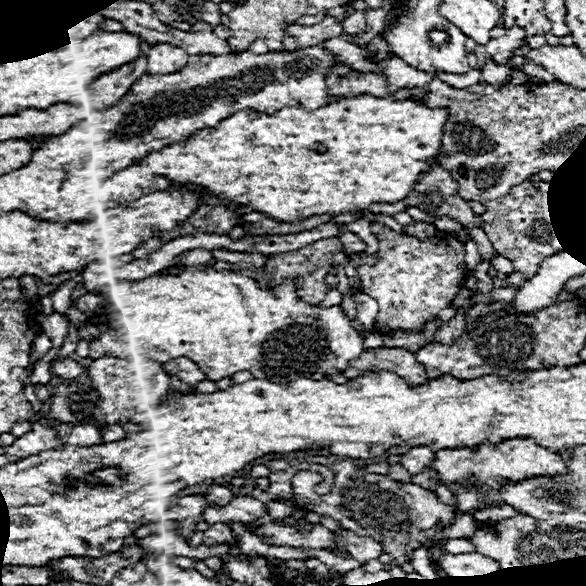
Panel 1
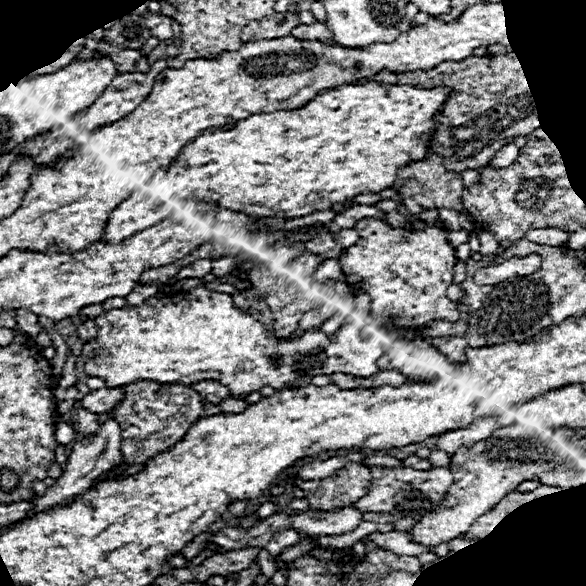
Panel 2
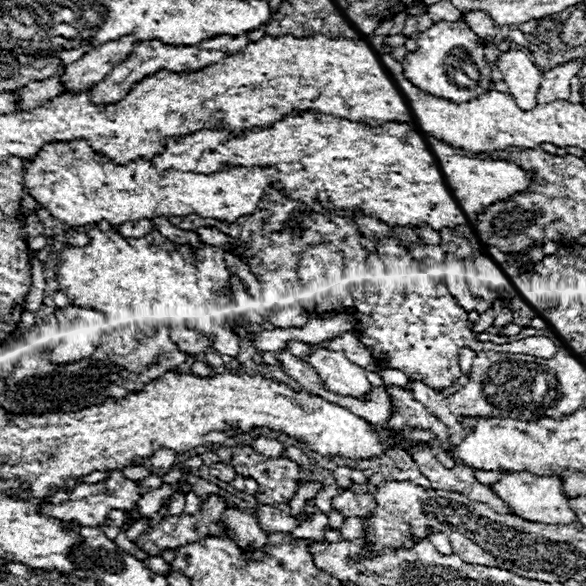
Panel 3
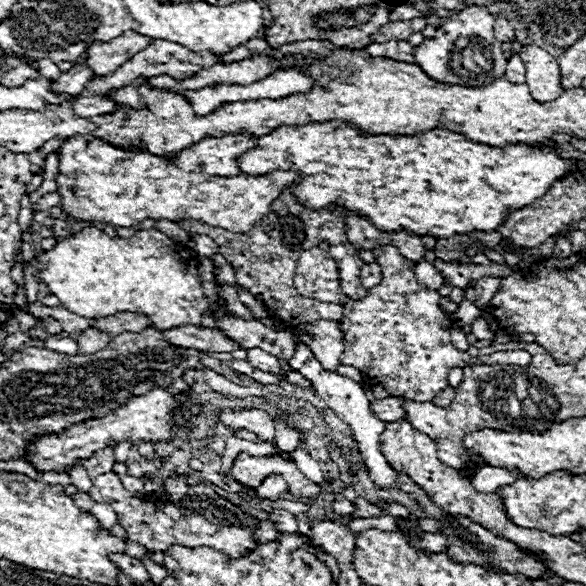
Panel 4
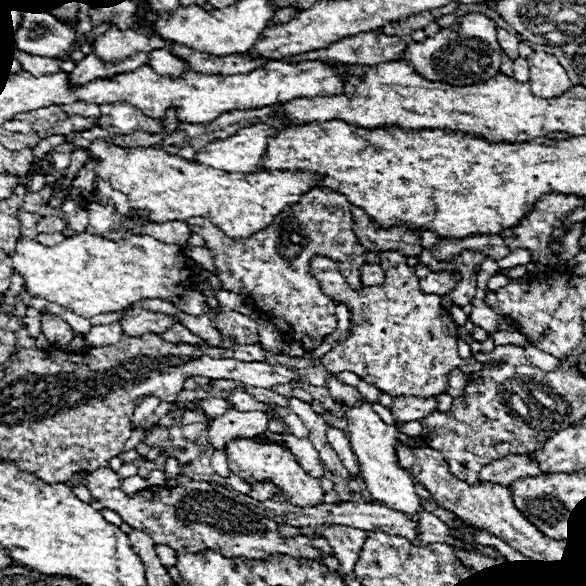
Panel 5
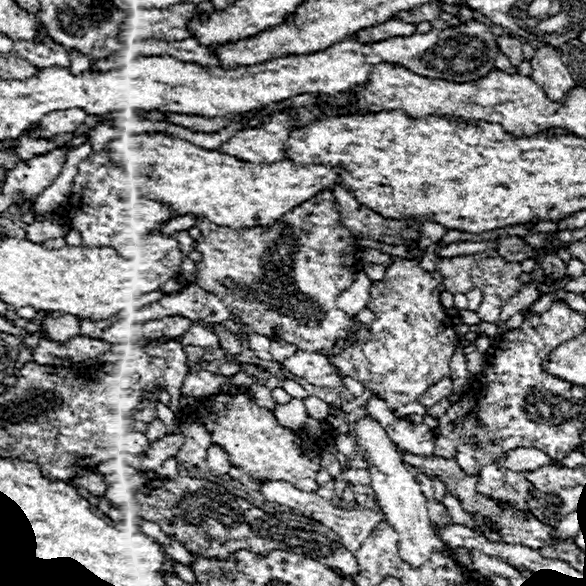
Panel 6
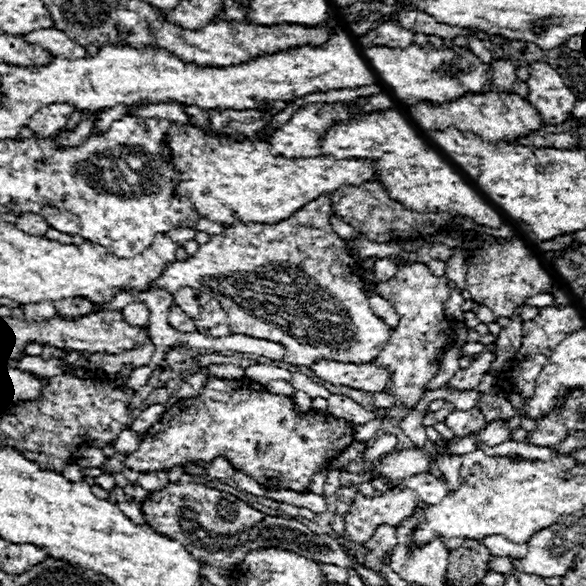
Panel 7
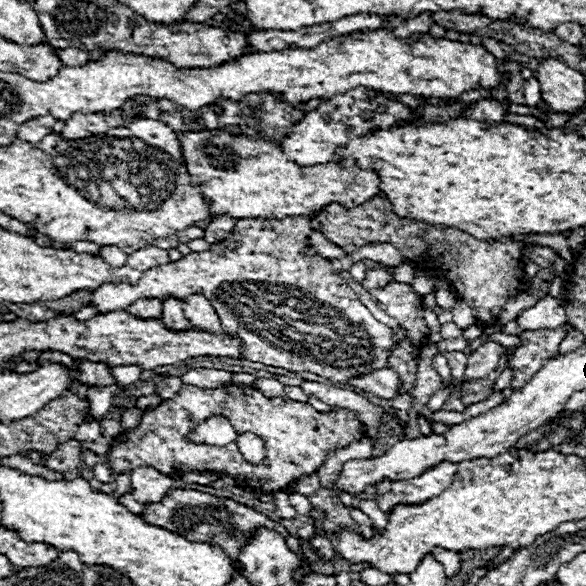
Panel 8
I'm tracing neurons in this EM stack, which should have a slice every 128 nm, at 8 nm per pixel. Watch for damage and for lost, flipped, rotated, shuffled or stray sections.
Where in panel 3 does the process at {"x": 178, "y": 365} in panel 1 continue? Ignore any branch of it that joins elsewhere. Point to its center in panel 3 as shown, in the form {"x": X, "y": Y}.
{"x": 189, "y": 340}

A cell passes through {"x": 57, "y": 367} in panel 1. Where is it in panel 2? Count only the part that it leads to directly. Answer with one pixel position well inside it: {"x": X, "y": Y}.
{"x": 103, "y": 401}

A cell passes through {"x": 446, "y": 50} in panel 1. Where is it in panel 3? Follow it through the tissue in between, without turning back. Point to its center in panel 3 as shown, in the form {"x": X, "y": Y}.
{"x": 428, "y": 68}

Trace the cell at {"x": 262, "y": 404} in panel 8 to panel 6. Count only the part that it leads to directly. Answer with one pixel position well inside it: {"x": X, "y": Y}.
{"x": 267, "y": 453}

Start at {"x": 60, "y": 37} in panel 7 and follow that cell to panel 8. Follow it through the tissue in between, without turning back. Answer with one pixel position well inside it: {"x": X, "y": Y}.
{"x": 76, "y": 58}

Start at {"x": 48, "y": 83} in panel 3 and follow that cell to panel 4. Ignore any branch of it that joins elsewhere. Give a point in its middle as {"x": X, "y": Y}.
{"x": 73, "y": 83}

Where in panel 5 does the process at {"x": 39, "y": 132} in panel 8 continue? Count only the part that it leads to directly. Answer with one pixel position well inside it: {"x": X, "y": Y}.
{"x": 85, "y": 111}

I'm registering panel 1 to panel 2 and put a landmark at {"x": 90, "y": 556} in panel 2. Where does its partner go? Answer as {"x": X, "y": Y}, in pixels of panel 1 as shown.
{"x": 46, "y": 520}

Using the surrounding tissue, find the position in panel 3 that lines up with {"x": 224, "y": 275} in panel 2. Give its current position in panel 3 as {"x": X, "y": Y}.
{"x": 234, "y": 244}

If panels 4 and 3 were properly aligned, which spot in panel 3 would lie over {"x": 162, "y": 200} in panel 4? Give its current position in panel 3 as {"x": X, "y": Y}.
{"x": 161, "y": 198}

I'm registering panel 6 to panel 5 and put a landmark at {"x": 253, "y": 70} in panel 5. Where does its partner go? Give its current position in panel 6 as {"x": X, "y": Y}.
{"x": 253, "y": 65}

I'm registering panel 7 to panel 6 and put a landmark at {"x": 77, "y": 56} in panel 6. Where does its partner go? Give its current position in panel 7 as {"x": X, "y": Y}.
{"x": 85, "y": 44}

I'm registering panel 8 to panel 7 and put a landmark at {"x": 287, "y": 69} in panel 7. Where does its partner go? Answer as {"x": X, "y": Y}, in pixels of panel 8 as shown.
{"x": 278, "y": 77}

